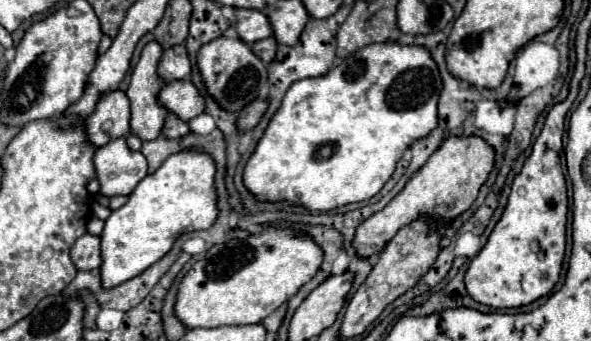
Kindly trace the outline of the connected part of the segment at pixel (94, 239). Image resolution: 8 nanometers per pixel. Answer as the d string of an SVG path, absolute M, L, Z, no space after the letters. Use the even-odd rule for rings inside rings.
M83 235L75 241L73 249L71 249L71 259L75 263L77 269L85 269L85 271L93 271L97 267L101 267L101 247L99 247L99 235Z

